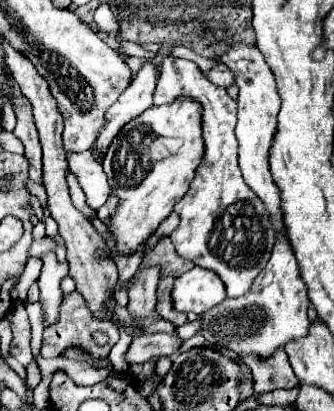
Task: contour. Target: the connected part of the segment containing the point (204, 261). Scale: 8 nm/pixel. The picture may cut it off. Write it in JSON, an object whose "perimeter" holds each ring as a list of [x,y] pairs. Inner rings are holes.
{"perimeter":[[[163,58],[163,70],[157,88],[153,92],[153,104],[155,106],[171,104],[181,96],[189,96],[197,100],[203,108],[201,128],[203,128],[205,156],[197,168],[189,192],[175,206],[175,212],[181,216],[181,222],[171,232],[169,238],[181,258],[187,258],[201,268],[213,270],[223,280],[227,288],[227,296],[237,298],[251,288],[257,274],[269,262],[275,244],[275,228],[271,224],[271,216],[265,204],[243,182],[239,170],[237,138],[233,132],[237,120],[237,102],[225,92],[225,88],[219,88],[209,80],[205,80],[197,64],[179,58]],[[231,204],[237,206],[235,216],[221,216]]]}

